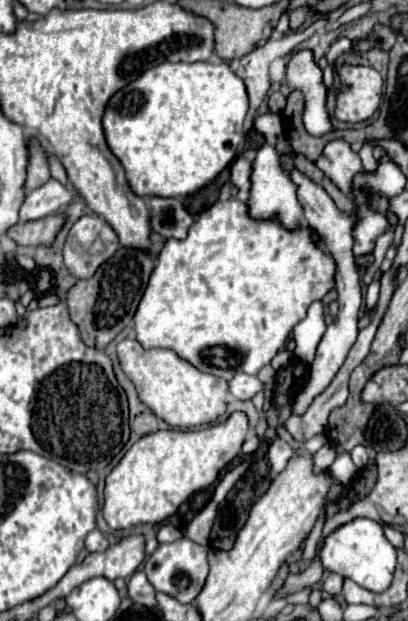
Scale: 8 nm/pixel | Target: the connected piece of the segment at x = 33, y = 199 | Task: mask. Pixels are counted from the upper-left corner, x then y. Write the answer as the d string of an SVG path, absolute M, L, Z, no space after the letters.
M50 178L48 184L30 192L20 208L20 222L32 222L56 214L62 206L74 200L74 192L62 186L58 180Z

